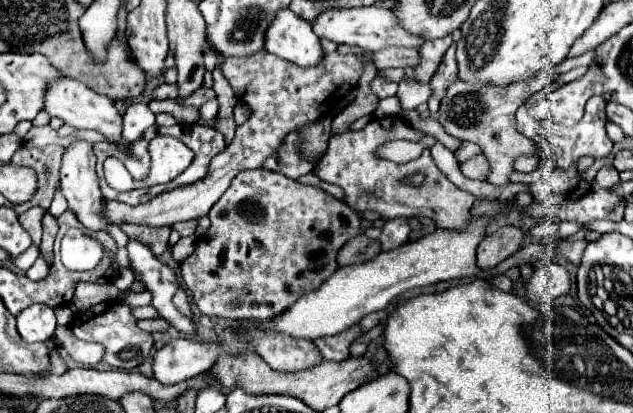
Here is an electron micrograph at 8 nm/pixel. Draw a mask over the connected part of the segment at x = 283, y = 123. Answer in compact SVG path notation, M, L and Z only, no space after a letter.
M260 51L252 53L248 57L228 57L220 63L224 77L228 79L230 87L238 95L242 103L248 105L250 117L246 123L236 127L236 135L230 145L222 153L218 153L212 159L212 167L208 175L192 185L184 185L180 189L164 191L156 199L146 201L144 205L124 205L116 201L104 201L104 219L110 223L122 225L122 223L134 223L134 225L148 225L148 227L162 227L162 225L174 225L178 221L198 219L200 215L206 215L216 199L222 197L222 193L228 189L232 177L240 169L256 169L260 167L276 149L280 147L280 141L296 129L302 129L304 125L320 119L326 115L338 97L344 97L350 93L364 71L364 65L372 63L372 53L364 51L364 59L348 53L330 53L320 61L320 65L300 69L298 65L292 65L288 61L282 61L280 57Z

